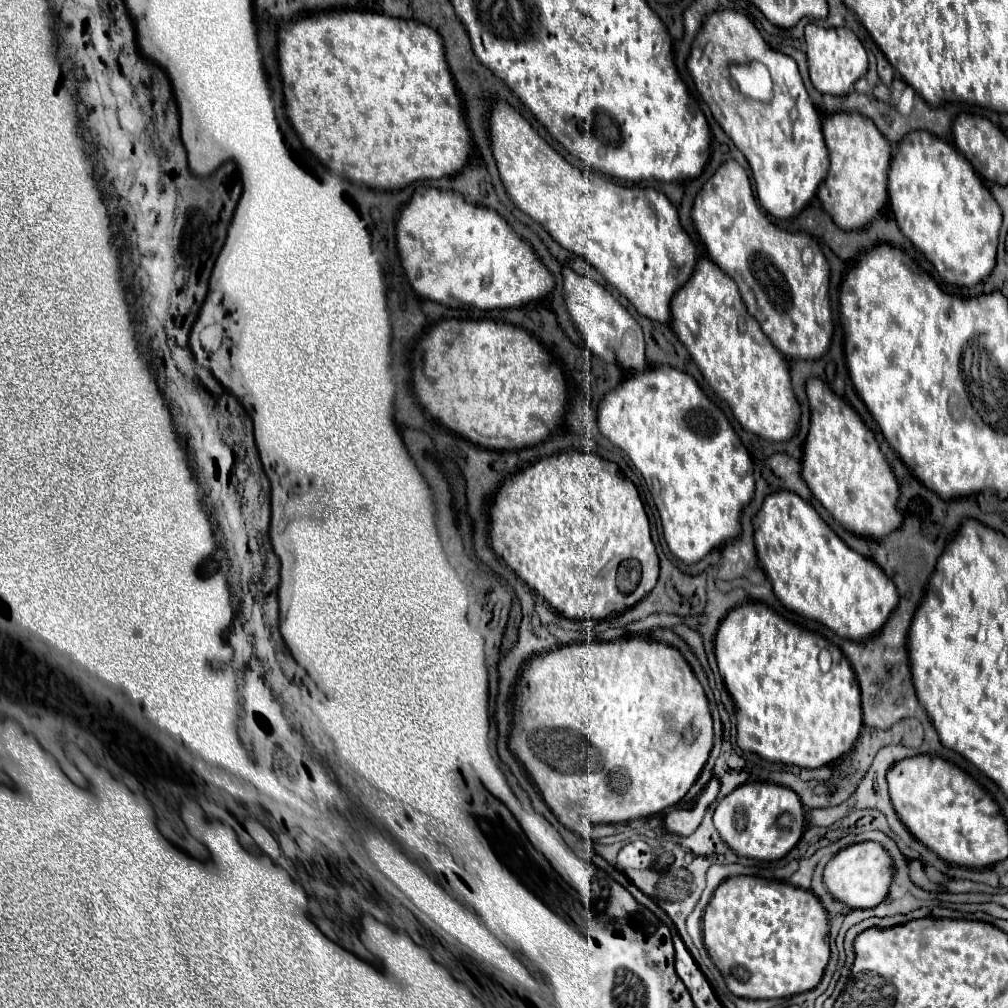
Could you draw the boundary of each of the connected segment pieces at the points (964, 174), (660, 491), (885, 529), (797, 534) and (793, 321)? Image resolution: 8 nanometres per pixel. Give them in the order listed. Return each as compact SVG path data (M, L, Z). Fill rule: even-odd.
M929 131L909 133L891 159L889 203L903 235L933 263L943 281L951 285L973 287L993 271L1001 227L1001 209L983 181L975 175L971 163L967 163L967 159L963 159L963 155L953 145L937 139Z
M667 365L629 375L605 395L599 409L599 431L615 447L623 449L641 471L661 515L663 537L677 559L697 563L713 547L719 549L741 533L743 507L749 505L755 495L753 461L725 413L703 393L691 375Z
M821 379L807 381L807 397L811 405L811 429L803 453L803 477L811 493L853 535L879 541L901 529L899 483L873 433L863 425L857 411L839 399Z
M791 491L767 495L753 523L761 567L789 611L819 621L849 641L875 635L895 611L899 603L895 583L873 561L849 549L799 495Z
M733 159L723 163L697 193L691 217L703 243L707 245L711 261L739 285L747 311L759 321L763 333L773 341L773 345L791 359L821 359L831 345L833 315L829 303L829 263L819 243L815 243L811 235L807 237L805 233L789 233L775 227L759 209L745 169ZM809 247L811 259L805 259L803 255Z

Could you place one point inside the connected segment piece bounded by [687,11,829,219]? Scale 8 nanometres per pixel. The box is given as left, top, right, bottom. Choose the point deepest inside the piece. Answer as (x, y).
(782, 140)

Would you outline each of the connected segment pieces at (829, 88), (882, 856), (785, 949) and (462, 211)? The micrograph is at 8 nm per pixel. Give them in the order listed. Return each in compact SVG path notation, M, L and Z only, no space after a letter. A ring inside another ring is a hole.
M809 23L805 27L805 43L807 43L807 61L809 61L809 77L813 87L819 93L829 95L847 95L853 91L855 81L859 81L869 67L867 53L859 41L859 37L847 27L819 27Z
M863 841L845 847L833 859L829 859L823 871L823 883L827 885L831 895L835 895L835 899L849 905L851 909L871 909L887 897L893 873L895 867L889 853L875 841Z
M745 875L725 879L715 889L703 915L703 937L711 961L721 971L729 991L749 999L791 997L817 987L829 961L829 943L825 943L827 933L827 911L811 891Z
M425 187L417 189L413 193L413 199L397 219L397 245L403 269L411 285L415 285L419 277L433 273L435 277L443 277L449 283L449 295L455 301L473 305L477 309L523 307L531 301L543 299L547 293L551 293L555 285L553 275L547 271L533 247L523 237L519 237L495 209L467 203L455 191L439 191Z

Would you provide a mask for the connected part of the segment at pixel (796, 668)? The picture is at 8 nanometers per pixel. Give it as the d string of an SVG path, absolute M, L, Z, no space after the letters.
M743 603L727 613L715 637L715 657L737 705L737 743L743 751L757 753L773 763L819 769L835 763L853 749L863 727L859 685L847 657L835 645L831 645L833 667L823 673L817 663L821 647L827 647L821 635L783 619L763 603Z

